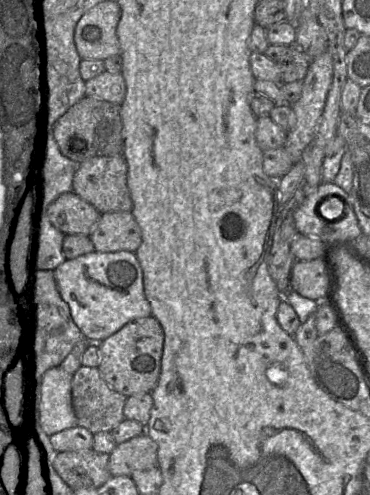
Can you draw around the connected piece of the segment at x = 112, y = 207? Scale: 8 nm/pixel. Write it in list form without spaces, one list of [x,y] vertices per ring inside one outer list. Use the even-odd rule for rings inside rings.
[[[123,155],[90,158],[79,164],[73,179],[73,191],[102,214],[131,212],[133,203],[127,185],[127,171],[128,166]]]

